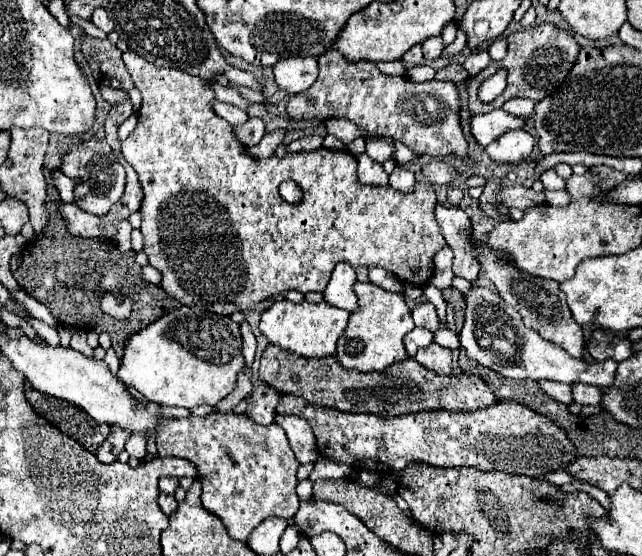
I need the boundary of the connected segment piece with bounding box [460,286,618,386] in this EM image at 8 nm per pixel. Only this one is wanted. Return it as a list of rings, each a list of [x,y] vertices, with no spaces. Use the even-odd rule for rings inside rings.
[[[470,286],[464,294],[466,310],[464,310],[464,326],[460,330],[460,344],[466,354],[482,366],[496,370],[500,376],[512,380],[556,380],[564,384],[586,382],[592,386],[608,386],[616,372],[616,360],[604,360],[588,364],[584,360],[576,360],[568,356],[560,346],[544,340],[538,332],[532,332],[524,326],[522,316],[510,308],[498,292],[492,292],[482,286]]]

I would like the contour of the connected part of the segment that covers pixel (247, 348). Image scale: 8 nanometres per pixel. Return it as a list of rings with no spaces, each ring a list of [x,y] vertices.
[[[246,320],[240,324],[240,332],[242,332],[242,340],[244,340],[242,352],[244,352],[244,358],[246,358],[246,364],[252,366],[254,356],[256,356],[256,336],[254,336],[254,332],[252,332],[252,328]]]

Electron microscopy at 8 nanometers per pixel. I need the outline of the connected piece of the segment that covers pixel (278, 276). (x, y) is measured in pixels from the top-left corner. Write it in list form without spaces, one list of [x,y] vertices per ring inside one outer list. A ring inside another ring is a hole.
[[[124,52],[124,64],[134,80],[134,86],[140,90],[142,94],[142,108],[138,112],[138,126],[136,130],[122,142],[122,154],[128,160],[128,164],[138,172],[140,182],[142,182],[142,190],[144,190],[144,198],[142,198],[142,234],[144,234],[144,252],[148,256],[148,262],[162,274],[162,288],[174,296],[176,300],[180,300],[186,306],[198,306],[204,308],[208,312],[216,312],[216,314],[232,314],[236,310],[248,310],[252,308],[256,302],[266,300],[270,296],[276,294],[284,294],[286,290],[298,290],[302,294],[308,292],[322,292],[328,282],[330,282],[330,274],[332,268],[338,262],[350,262],[354,268],[358,266],[380,266],[390,270],[392,274],[396,274],[400,280],[408,280],[414,286],[422,286],[428,282],[428,278],[434,274],[434,266],[432,266],[432,256],[444,246],[444,238],[442,232],[434,220],[434,206],[436,206],[436,194],[434,188],[428,184],[416,184],[414,192],[410,194],[402,194],[394,188],[384,188],[384,192],[380,192],[374,186],[362,186],[358,182],[358,174],[356,174],[356,158],[350,152],[334,152],[328,148],[320,148],[320,150],[312,150],[312,152],[294,152],[294,154],[286,154],[284,158],[278,158],[276,154],[270,158],[254,158],[246,154],[246,144],[242,140],[238,140],[238,136],[234,134],[234,128],[230,122],[226,122],[224,118],[220,118],[214,108],[214,88],[212,82],[200,78],[200,76],[192,76],[188,72],[182,70],[174,70],[174,68],[158,68],[154,64],[150,64],[148,60],[144,60],[142,56],[136,56],[134,52]],[[284,180],[294,180],[304,196],[298,204],[290,204],[286,202],[280,192],[278,186]]]

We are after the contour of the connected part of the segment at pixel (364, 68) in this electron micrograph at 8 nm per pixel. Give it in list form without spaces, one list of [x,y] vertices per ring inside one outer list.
[[[328,50],[318,58],[320,74],[316,82],[300,94],[294,94],[288,102],[288,114],[296,120],[328,120],[328,118],[346,118],[354,122],[362,132],[368,136],[390,136],[408,148],[416,150],[418,154],[428,154],[432,158],[446,158],[446,156],[466,156],[468,154],[468,142],[462,134],[460,126],[460,92],[454,82],[440,82],[440,80],[428,80],[428,82],[412,82],[404,76],[386,76],[382,74],[372,62],[360,62],[352,64],[346,62],[344,56],[336,50]]]

